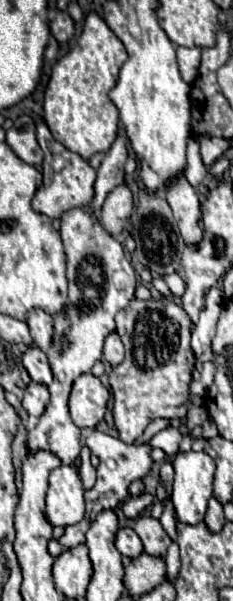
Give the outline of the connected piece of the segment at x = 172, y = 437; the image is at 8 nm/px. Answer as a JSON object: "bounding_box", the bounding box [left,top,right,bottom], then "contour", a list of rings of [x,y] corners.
{"bounding_box":[149,428,181,456],"contour":[[[165,428],[161,432],[157,432],[151,440],[149,440],[149,446],[151,448],[161,448],[167,456],[173,456],[177,454],[177,448],[179,448],[179,442],[181,442],[181,432],[177,428]]]}

